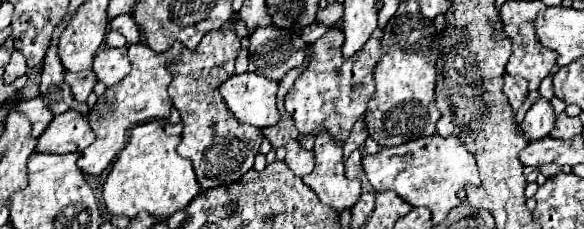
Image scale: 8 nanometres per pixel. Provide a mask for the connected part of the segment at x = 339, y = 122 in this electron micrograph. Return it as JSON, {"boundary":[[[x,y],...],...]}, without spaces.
{"boundary":[[[332,27],[312,45],[314,51],[312,63],[296,79],[294,87],[284,97],[286,111],[292,115],[296,129],[302,135],[308,135],[318,125],[322,125],[332,133],[332,137],[338,143],[348,139],[352,125],[360,119],[360,115],[364,115],[366,103],[368,99],[372,99],[376,91],[372,69],[380,61],[380,55],[384,55],[384,49],[380,47],[380,39],[382,39],[382,29],[376,29],[360,51],[356,51],[352,57],[344,57],[340,51],[340,47],[344,45],[344,33]]]}

